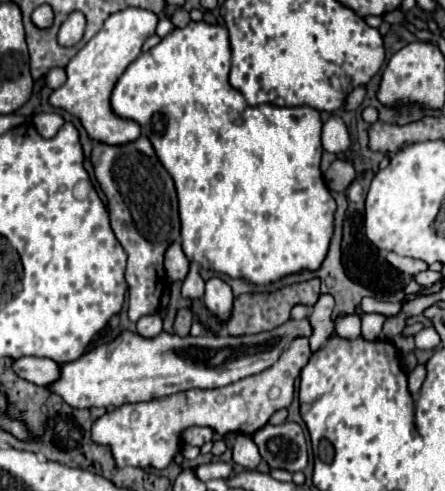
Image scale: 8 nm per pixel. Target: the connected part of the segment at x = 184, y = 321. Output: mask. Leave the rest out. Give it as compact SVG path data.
M178 309L176 321L174 321L174 333L184 337L190 333L190 325L192 325L192 311L190 309Z

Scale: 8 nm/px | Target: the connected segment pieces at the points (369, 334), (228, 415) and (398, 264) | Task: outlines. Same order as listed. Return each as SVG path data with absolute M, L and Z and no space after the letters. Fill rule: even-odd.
M368 313L362 317L362 337L372 341L382 333L382 325L384 325L386 317L380 313Z
M296 337L280 353L278 361L264 369L258 375L230 383L228 387L218 389L191 389L148 403L124 405L112 411L106 411L92 423L92 441L98 445L110 447L110 453L116 461L116 467L140 467L140 469L166 469L174 457L184 447L184 431L194 425L208 425L218 435L238 431L242 435L252 435L262 429L268 419L284 407L290 407L294 399L294 381L300 375L300 369L308 363L310 343L306 337Z
M388 253L386 259L388 259L388 263L390 263L392 267L396 267L398 271L408 273L408 275L414 275L414 273L418 273L418 271L424 271L424 269L428 267L424 261L416 261L416 259L412 259L412 257L400 257L400 255L396 255L396 253Z

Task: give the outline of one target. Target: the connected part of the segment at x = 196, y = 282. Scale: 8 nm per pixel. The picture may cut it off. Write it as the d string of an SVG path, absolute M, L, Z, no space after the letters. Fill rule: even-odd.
M190 261L190 271L182 283L182 295L190 299L202 299L204 295L204 279L198 273L198 265Z

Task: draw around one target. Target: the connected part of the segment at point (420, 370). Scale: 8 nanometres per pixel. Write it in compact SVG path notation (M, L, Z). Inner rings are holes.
M418 365L418 367L408 375L408 389L410 389L410 393L412 393L414 397L418 395L424 379L426 379L426 365Z

